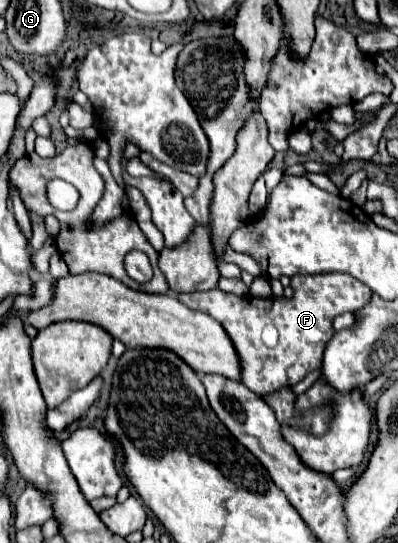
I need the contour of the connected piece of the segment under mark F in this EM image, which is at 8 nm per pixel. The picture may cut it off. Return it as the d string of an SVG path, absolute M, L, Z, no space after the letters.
M327 272L327 274L315 274L315 276L293 276L291 286L295 296L291 300L287 298L253 298L253 296L233 296L225 294L217 288L207 292L181 292L177 298L191 310L199 310L215 318L227 332L229 340L235 346L235 352L239 356L239 368L241 368L241 382L253 390L259 396L265 396L273 390L279 390L281 386L295 386L299 380L303 380L311 370L319 368L323 362L323 350L327 342L333 338L335 330L331 326L331 318L339 316L343 312L355 312L365 306L371 298L371 290L357 282L355 278L349 278L349 274L341 272Z

